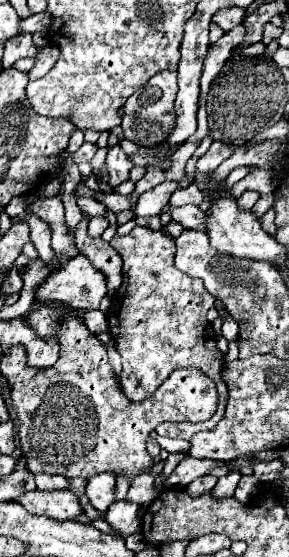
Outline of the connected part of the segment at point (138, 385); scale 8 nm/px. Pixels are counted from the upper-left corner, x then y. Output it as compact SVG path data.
M136 226L126 236L114 236L110 246L122 256L122 286L112 296L108 308L110 336L122 356L120 386L128 400L146 400L176 368L194 366L210 376L218 388L218 410L210 420L200 423L163 422L160 436L190 440L200 430L212 430L224 416L228 390L220 378L226 356L216 348L216 336L206 320L206 312L214 306L216 298L200 284L200 280L182 274L174 266L176 246L164 232Z

